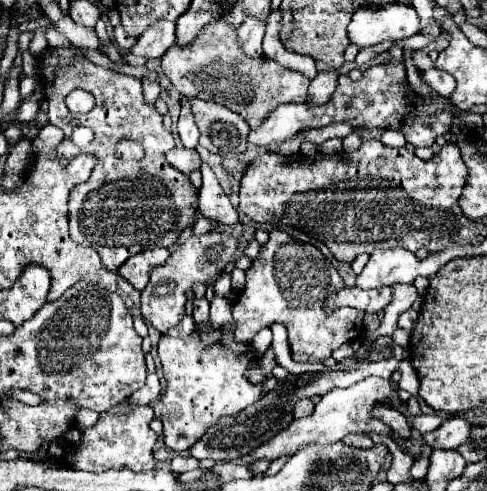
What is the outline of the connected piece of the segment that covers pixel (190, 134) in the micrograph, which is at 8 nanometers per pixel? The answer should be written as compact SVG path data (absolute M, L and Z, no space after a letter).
M182 104L182 112L180 112L180 120L178 120L178 134L186 148L198 146L198 126L194 124L190 106L186 106L186 104Z

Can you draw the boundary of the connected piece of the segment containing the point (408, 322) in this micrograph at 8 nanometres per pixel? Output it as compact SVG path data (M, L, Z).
M410 308L408 309L408 312L404 312L404 314L399 316L397 324L400 328L404 328L404 330L410 332L416 320L418 320L418 312L414 312L414 310Z

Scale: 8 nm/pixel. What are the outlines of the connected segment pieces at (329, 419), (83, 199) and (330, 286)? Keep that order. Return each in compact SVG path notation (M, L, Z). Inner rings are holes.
M368 376L362 382L352 384L350 388L334 388L326 396L322 396L322 400L316 404L316 410L310 416L294 420L288 428L280 430L280 434L276 434L272 440L260 446L260 450L250 452L250 456L254 456L256 460L260 458L276 460L286 454L296 454L300 448L308 444L332 444L342 440L348 434L360 434L360 432L374 432L374 434L398 438L394 430L390 430L390 426L384 426L384 422L376 420L372 414L372 410L378 404L386 404L394 396L396 396L396 386L392 384L392 380L384 380L378 376Z
M52 48L44 54L42 64L44 94L50 104L48 120L64 130L64 140L56 148L58 156L70 160L80 152L90 152L98 158L92 176L76 186L78 202L68 204L72 240L98 250L108 270L118 270L128 258L144 250L176 244L182 230L194 222L198 190L186 174L176 172L164 160L164 152L176 146L174 136L164 128L156 106L144 100L142 82L134 76L96 66L74 48ZM76 88L96 98L94 108L86 114L74 114L64 104L64 98ZM122 138L132 138L144 146L146 154L138 162L138 170L132 162L116 158L116 146Z
M272 230L270 240L266 246L262 246L258 260L254 260L246 270L244 292L240 292L232 304L234 338L248 344L260 328L280 322L288 328L292 360L320 362L342 344L364 336L362 310L342 308L330 316L322 312L324 300L342 286L342 276L318 248L296 242L282 230Z

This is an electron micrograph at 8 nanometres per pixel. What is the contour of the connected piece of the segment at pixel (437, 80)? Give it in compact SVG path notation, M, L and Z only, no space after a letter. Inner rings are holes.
M428 68L428 70L424 70L424 72L422 72L422 80L424 80L428 86L432 86L432 88L434 88L440 96L444 96L444 98L448 98L448 94L452 94L454 88L456 88L454 78L452 78L450 74L438 70L438 68Z

